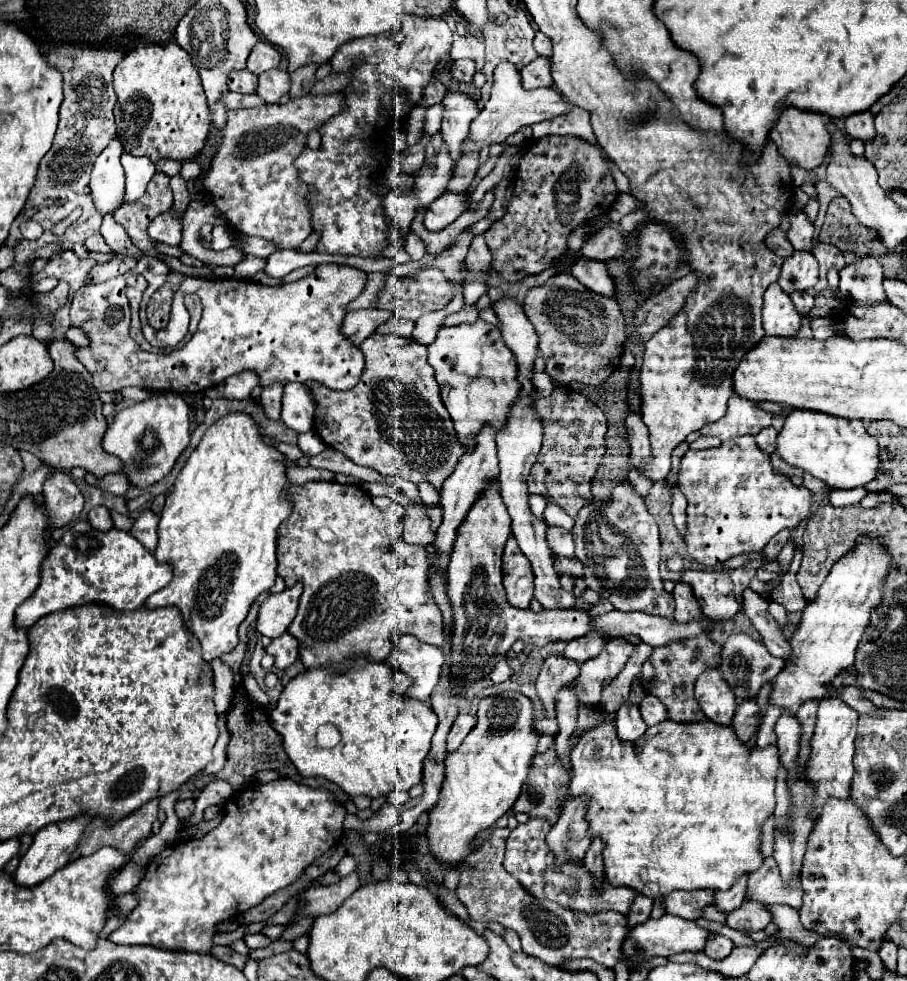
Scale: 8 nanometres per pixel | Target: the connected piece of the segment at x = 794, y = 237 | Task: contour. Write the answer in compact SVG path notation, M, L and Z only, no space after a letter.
M803 212L791 214L791 228L787 232L789 242L795 250L813 250L813 224L807 220Z

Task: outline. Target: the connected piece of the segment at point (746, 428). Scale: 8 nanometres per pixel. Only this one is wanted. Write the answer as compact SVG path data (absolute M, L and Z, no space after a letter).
M733 394L729 398L727 414L721 420L703 426L699 432L701 436L717 436L719 440L737 438L743 434L755 436L759 430L771 426L771 418L773 414L761 410L753 400Z

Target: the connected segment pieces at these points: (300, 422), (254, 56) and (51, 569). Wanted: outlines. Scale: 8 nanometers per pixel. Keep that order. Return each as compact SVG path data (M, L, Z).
M287 384L283 388L283 410L281 420L287 428L303 434L313 428L313 400L305 392L305 384Z
M259 40L249 58L247 58L247 70L253 72L253 74L261 74L265 70L271 70L271 68L277 68L279 66L279 52L269 44L269 42L263 42Z
M77 522L73 528L67 528L65 534L61 536L59 542L51 548L49 556L41 562L41 582L33 596L21 604L15 612L15 624L17 628L29 628L33 626L39 618L65 610L65 608L75 608L75 606L85 606L85 604L101 604L117 610L117 612L127 612L127 610L137 610L143 606L143 602L157 590L165 588L171 580L171 568L159 564L141 542L137 542L129 532L123 530L109 530L109 532L97 532L89 528L87 522Z

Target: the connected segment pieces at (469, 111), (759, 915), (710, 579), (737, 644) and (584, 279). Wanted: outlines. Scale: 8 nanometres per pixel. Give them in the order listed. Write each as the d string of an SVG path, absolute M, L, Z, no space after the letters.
M447 88L441 104L445 106L441 122L443 142L449 146L451 158L457 162L461 158L461 144L469 136L469 124L479 114L479 108L469 94L455 88Z
M745 900L741 908L729 912L727 916L727 926L745 934L763 930L767 924L771 924L771 914L761 902L755 900Z
M687 570L679 582L691 586L701 610L715 622L735 620L739 612L737 598L733 594L733 582L725 572L711 570Z
M735 634L729 636L727 642L723 644L721 650L721 674L725 678L725 682L729 684L729 688L733 690L737 702L745 702L749 698L755 698L759 694L759 688L767 682L771 682L783 668L783 660L775 658L773 654L769 654L769 650L753 640L747 634Z
M579 258L571 266L571 274L591 292L597 292L601 296L613 298L615 296L615 280L607 272L607 266L603 262L593 262L587 258Z

